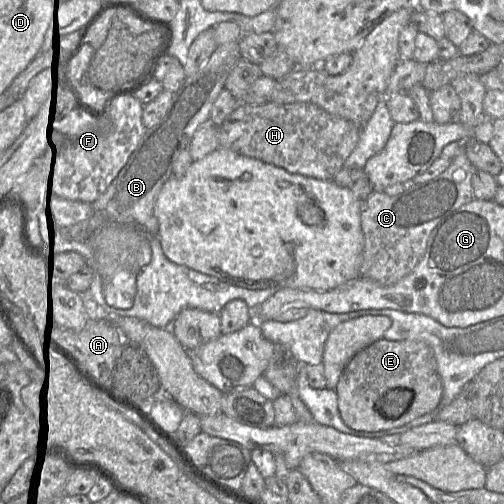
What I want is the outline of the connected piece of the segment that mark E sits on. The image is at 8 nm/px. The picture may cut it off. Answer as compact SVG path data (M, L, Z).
M380 339L358 352L346 365L336 386L344 423L362 432L401 427L440 408L443 383L433 350L415 340Z

